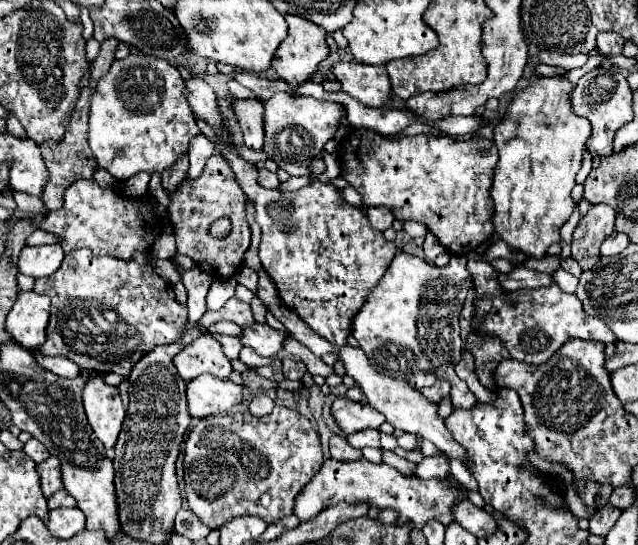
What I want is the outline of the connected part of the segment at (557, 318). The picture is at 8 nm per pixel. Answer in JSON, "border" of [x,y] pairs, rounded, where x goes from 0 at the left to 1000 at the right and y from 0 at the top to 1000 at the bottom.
{"border":[[[870,519],[851,530],[829,530],[817,541],[813,534],[804,534],[804,545],[807,560],[792,560],[782,549],[773,549],[773,567],[754,596],[757,611],[788,622],[804,659],[845,670],[864,659],[864,651],[870,651],[870,644],[876,644],[876,637],[889,629],[889,622],[926,622],[942,629],[964,626],[964,615],[945,589],[923,582],[914,571],[908,549],[901,541],[882,538]]]}

